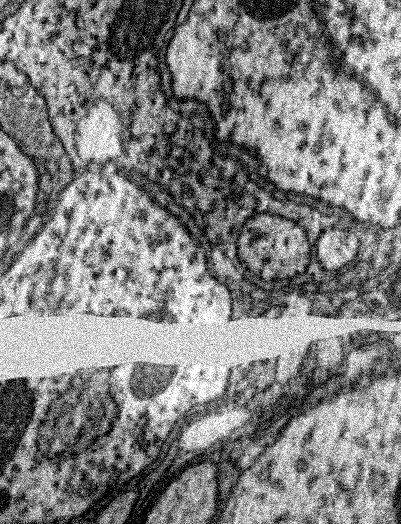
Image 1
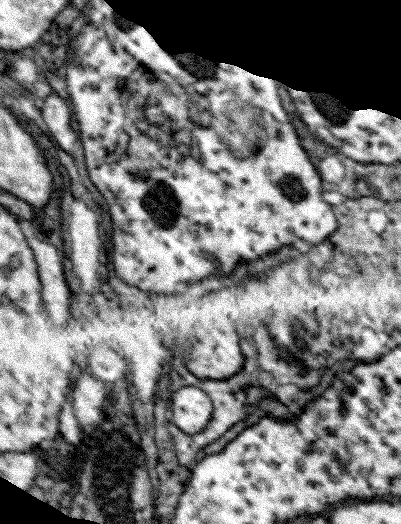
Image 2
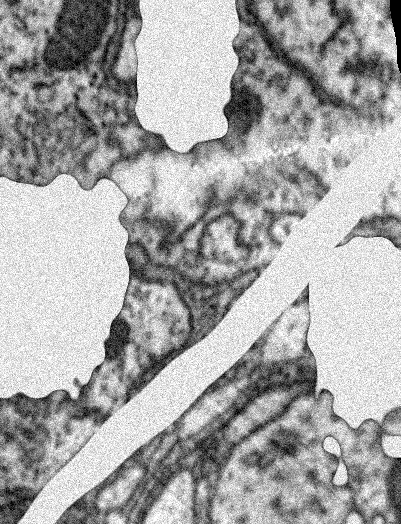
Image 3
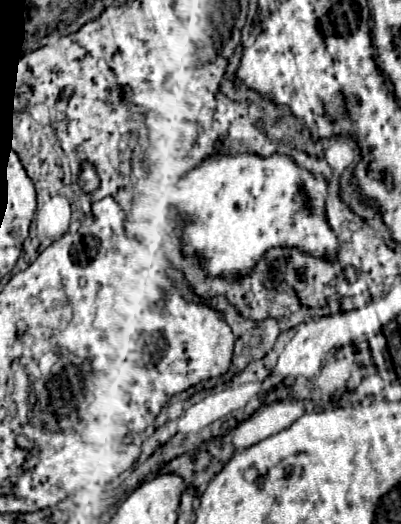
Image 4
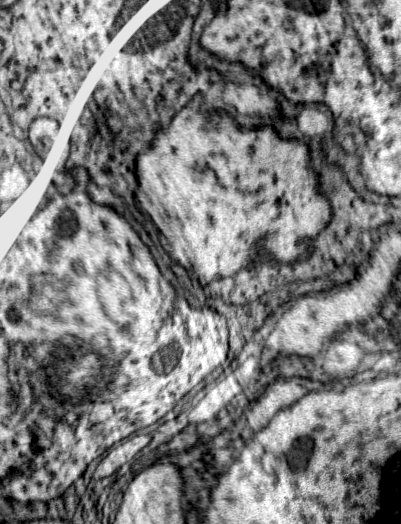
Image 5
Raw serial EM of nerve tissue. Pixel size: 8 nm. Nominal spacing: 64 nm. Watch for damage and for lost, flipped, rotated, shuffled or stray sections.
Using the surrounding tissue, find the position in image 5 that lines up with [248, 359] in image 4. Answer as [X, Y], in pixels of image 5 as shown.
[241, 336]

